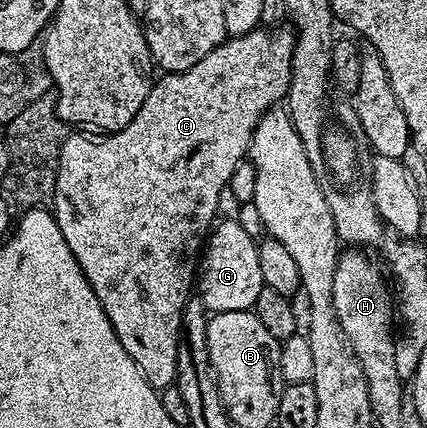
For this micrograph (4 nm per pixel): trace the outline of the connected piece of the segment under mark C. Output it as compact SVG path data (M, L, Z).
M257 28L239 36L225 37L224 43L218 48L214 48L214 52L210 52L210 56L198 60L198 64L194 64L194 68L168 72L160 76L164 78L157 77L152 83L146 100L142 100L142 108L138 108L134 120L130 120L130 124L126 124L126 128L105 133L103 136L97 137L100 138L97 142L91 142L88 138L79 138L76 135L79 133L72 132L65 137L60 149L58 176L50 199L50 209L55 214L58 228L62 228L62 236L66 236L66 244L70 244L70 252L74 252L76 262L82 268L90 288L94 288L94 296L98 296L122 348L126 348L126 352L130 352L130 360L134 360L134 364L138 364L142 376L146 376L152 389L157 392L164 391L167 386L173 385L176 381L180 326L184 323L184 309L194 290L194 279L198 274L198 255L218 218L216 212L218 196L231 183L228 181L235 176L240 161L242 163L245 161L248 145L258 120L267 110L283 103L290 88L296 36L291 29L284 29Z

